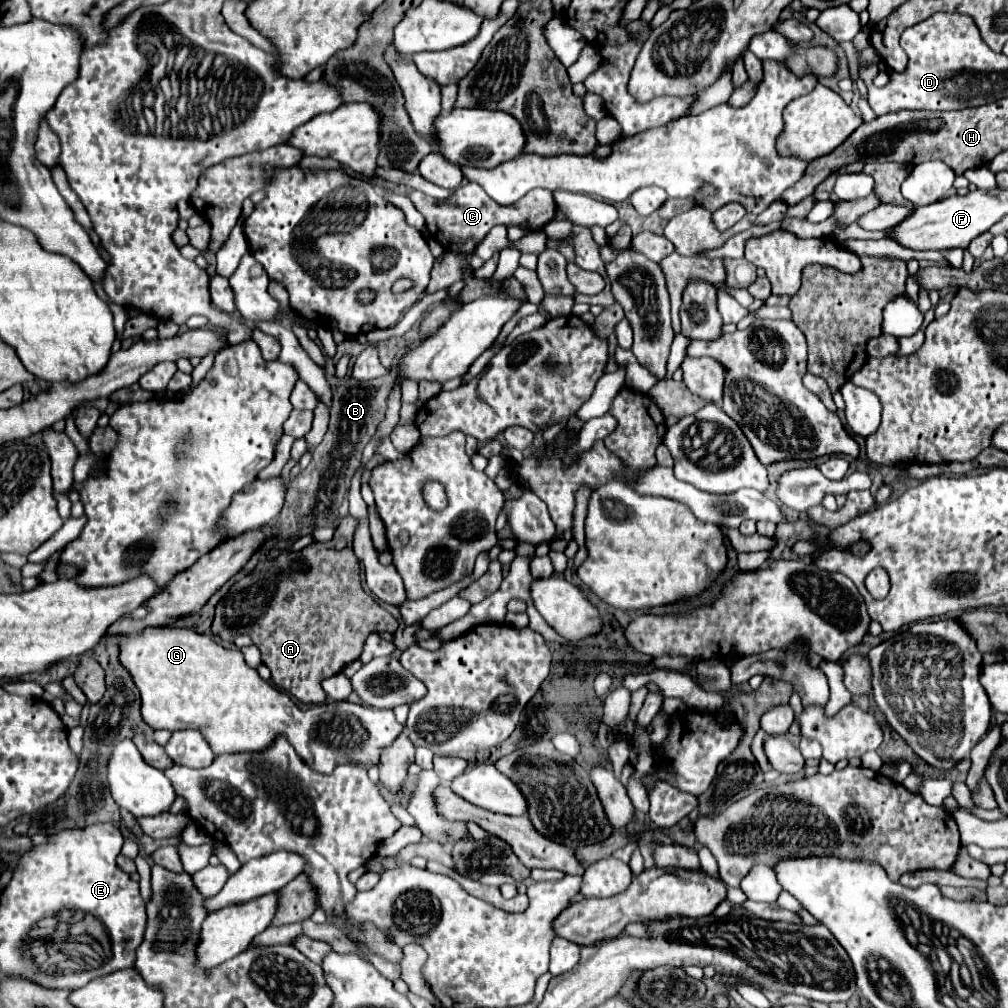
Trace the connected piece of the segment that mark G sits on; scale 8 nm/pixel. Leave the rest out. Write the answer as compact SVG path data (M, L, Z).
M147 626L137 634L125 634L119 642L119 662L131 674L135 686L141 692L141 716L151 728L165 730L181 730L181 726L197 728L205 734L205 740L213 748L215 754L235 754L235 752L253 752L265 750L269 742L277 734L285 734L293 744L297 754L313 766L313 770L321 774L333 772L339 764L355 764L369 768L371 764L379 764L379 754L389 742L397 738L395 730L389 734L387 730L379 730L379 722L387 720L395 726L393 710L369 708L355 702L325 702L321 706L301 710L297 704L281 690L277 690L271 682L265 682L255 668L247 666L243 652L237 648L225 648L221 644L199 644L203 642L203 634L189 628L169 628L169 626Z

